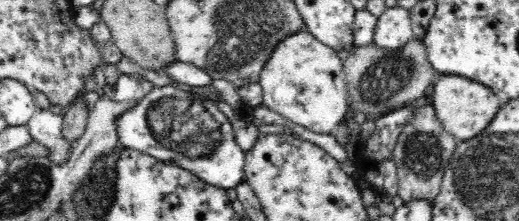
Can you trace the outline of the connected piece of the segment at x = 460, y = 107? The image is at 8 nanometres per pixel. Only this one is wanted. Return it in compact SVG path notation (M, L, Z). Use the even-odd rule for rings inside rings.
M459 74L438 75L437 81L434 83L435 89L431 89L429 94L433 93L433 97L431 97L433 103L429 99L427 100L434 111L437 111L437 118L445 131L459 142L468 141L479 135L489 126L489 123L495 118L503 105L498 96L490 91L489 87L471 79L461 78Z

